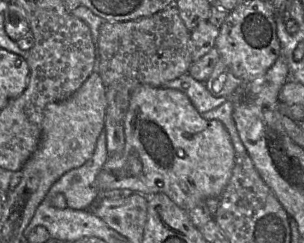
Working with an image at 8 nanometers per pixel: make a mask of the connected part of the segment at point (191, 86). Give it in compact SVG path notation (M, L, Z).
M189 73L166 82L162 87L176 89L184 93L199 114L215 109L229 100L226 97L215 97L210 94L205 84L192 78Z

